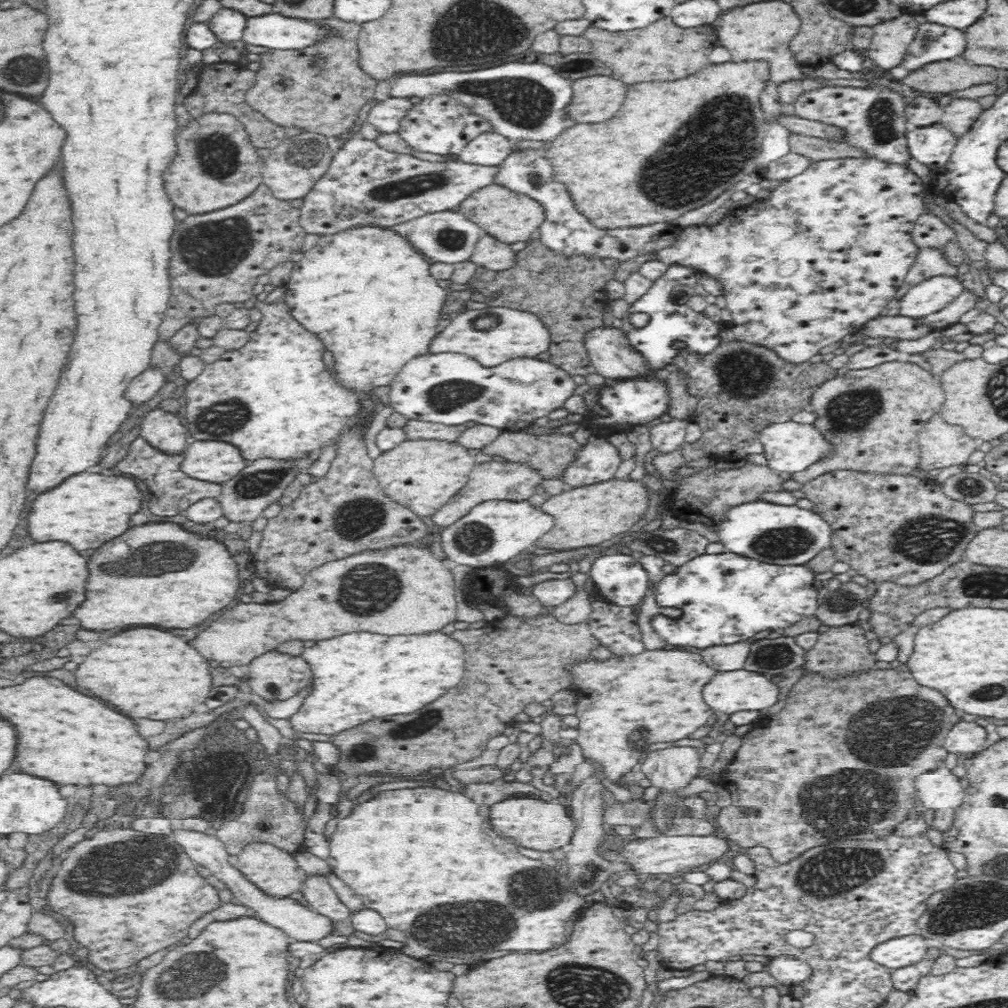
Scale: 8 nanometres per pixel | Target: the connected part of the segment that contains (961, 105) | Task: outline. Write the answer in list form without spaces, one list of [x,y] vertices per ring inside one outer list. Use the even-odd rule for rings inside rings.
[[[955,98],[943,107],[941,123],[959,139],[982,114],[982,106],[976,99]]]

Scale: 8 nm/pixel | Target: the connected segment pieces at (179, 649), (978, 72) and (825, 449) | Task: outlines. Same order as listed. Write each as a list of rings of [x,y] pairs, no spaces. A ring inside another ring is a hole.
[[[134,628],[106,638],[73,672],[80,688],[112,702],[118,712],[130,718],[170,720],[188,716],[194,706],[208,698],[212,688],[206,658],[180,636],[158,628]]]
[[[958,56],[952,60],[928,64],[911,72],[903,78],[902,85],[905,89],[946,94],[969,86],[994,82],[998,74],[1000,70],[996,68],[977,66],[966,61],[964,56]]]
[[[782,422],[772,424],[760,432],[760,442],[764,447],[763,454],[768,460],[767,467],[776,472],[790,475],[802,472],[825,461],[834,454],[834,445],[826,440],[822,432],[814,424],[806,425],[798,422]]]

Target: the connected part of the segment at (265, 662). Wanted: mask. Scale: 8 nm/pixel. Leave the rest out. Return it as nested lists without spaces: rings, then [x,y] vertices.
[[[276,652],[266,653],[249,664],[250,690],[268,702],[288,700],[312,682],[310,666],[305,659]]]

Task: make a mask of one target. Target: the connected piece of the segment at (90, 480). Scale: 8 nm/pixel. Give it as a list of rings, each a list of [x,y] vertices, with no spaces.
[[[76,474],[62,482],[58,490],[50,490],[50,494],[42,494],[32,502],[32,510],[28,514],[28,532],[36,542],[50,542],[50,540],[64,540],[74,546],[74,550],[88,550],[100,548],[104,542],[124,534],[130,528],[132,514],[140,512],[142,494],[134,480],[124,476],[102,476],[102,474]]]

